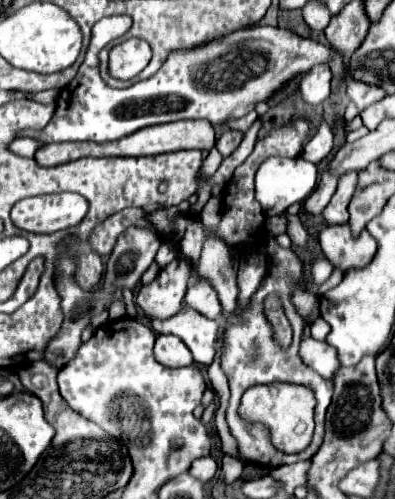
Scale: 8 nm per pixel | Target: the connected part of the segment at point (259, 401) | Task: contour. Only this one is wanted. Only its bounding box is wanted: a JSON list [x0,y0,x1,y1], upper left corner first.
[238,384,316,454]

